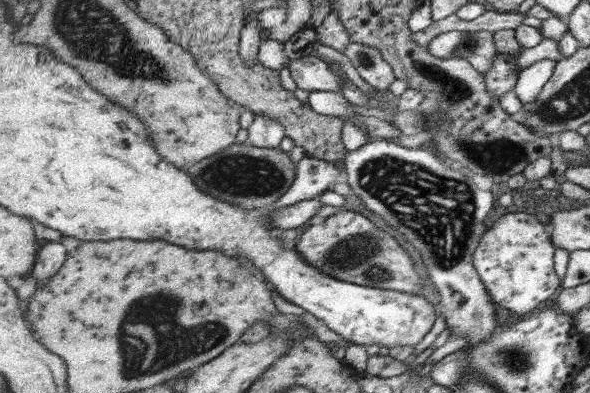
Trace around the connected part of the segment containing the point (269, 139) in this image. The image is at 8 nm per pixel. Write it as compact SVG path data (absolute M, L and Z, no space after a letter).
M254 113L253 122L247 129L245 143L259 148L276 148L287 136L285 128L266 114Z

